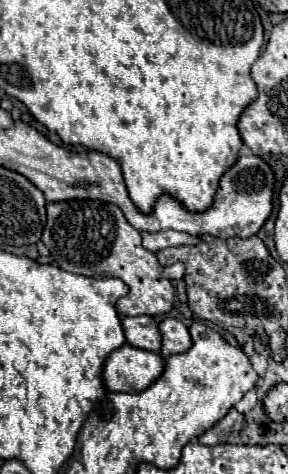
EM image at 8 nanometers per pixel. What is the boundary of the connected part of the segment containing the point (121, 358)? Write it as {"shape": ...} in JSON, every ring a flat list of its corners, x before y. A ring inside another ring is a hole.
{"shape":[[121,345,103,365,103,385,107,391,139,393,147,389,163,371,163,357,153,351]]}

